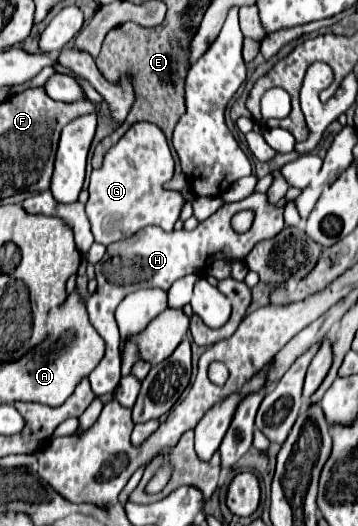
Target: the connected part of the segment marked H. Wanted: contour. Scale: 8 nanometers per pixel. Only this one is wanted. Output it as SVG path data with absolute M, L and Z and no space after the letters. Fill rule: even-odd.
M254 193L238 203L224 203L212 217L202 221L194 231L172 231L166 233L158 227L146 227L138 231L136 235L116 241L106 249L106 255L96 263L96 281L98 289L92 297L88 297L88 313L90 323L98 329L102 339L106 341L106 355L100 361L100 365L88 375L88 381L92 385L92 391L100 395L114 393L118 381L120 381L120 345L122 337L114 319L114 311L120 305L120 301L138 289L164 289L168 291L174 281L188 273L198 273L206 269L212 263L214 255L222 255L226 261L244 261L246 253L262 241L276 237L282 229L286 229L284 223L284 205L270 203L266 193ZM240 211L252 211L254 223L246 233L236 233L232 229L232 217Z

